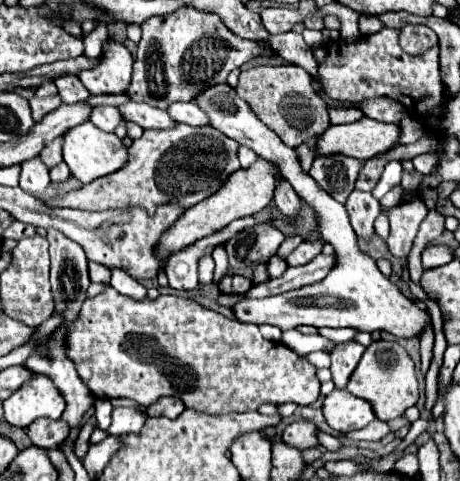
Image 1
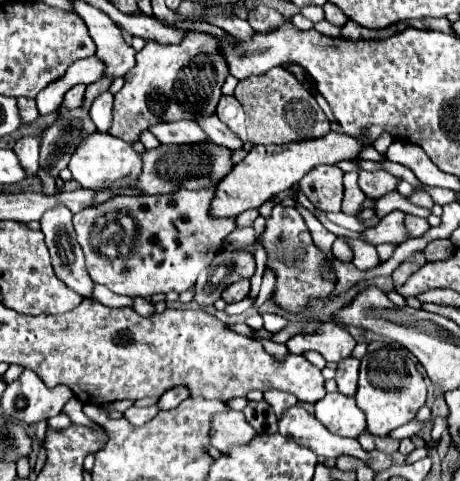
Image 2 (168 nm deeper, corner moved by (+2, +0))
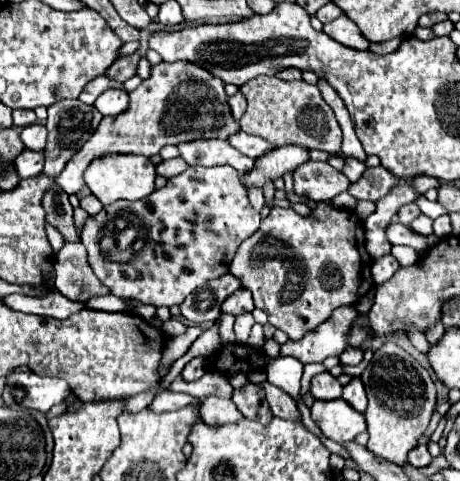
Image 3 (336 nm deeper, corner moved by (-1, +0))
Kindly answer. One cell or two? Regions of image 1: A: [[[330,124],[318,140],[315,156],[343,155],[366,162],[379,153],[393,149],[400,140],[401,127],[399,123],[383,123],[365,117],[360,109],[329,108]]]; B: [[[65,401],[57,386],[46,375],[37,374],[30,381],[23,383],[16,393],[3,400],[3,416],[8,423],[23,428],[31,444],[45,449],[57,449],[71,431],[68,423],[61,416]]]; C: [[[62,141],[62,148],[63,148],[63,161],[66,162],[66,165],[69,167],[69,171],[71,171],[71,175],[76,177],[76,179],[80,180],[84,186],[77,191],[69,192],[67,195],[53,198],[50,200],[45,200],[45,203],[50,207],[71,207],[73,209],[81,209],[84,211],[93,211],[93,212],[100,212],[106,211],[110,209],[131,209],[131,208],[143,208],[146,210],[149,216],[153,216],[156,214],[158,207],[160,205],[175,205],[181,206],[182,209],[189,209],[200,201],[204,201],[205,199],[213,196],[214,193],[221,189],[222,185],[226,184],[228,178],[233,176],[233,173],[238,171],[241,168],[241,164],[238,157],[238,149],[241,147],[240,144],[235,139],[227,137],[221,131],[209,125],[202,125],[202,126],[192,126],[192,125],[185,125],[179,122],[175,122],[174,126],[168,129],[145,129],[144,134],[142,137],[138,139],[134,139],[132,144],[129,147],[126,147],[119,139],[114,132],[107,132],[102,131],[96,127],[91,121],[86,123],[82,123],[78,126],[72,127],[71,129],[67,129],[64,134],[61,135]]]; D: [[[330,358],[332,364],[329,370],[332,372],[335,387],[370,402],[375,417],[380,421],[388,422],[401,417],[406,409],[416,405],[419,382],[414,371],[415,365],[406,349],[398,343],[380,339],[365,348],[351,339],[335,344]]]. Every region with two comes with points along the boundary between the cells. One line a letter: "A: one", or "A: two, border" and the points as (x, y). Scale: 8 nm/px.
A: two, border (364, 117), (347, 123), (332, 125)
B: two, border (61, 418), (36, 418), (22, 427)
C: two, border (127, 147), (127, 159), (122, 166), (84, 184)
D: two, border (365, 348), (349, 375), (345, 388)

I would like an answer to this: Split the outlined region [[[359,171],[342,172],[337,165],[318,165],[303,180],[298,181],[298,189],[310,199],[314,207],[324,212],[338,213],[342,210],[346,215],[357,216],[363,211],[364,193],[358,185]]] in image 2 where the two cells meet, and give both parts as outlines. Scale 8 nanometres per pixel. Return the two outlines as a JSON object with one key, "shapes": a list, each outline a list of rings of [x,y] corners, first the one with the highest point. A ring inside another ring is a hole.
{"shapes":[[[[318,165],[298,181],[298,189],[314,207],[324,212],[338,213],[343,200],[343,175],[337,165]]],[[[359,171],[344,172],[343,175],[343,200],[341,210],[346,215],[357,216],[363,211],[364,193],[360,190],[358,185]]]]}

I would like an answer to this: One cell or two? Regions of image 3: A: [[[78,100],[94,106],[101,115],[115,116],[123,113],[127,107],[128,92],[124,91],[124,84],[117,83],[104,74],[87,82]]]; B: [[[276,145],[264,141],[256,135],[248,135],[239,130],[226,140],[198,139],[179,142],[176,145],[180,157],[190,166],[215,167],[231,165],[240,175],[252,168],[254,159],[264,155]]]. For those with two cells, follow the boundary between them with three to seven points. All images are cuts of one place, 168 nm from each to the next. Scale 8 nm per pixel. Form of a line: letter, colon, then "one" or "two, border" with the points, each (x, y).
A: two, border (123, 90), (117, 87), (108, 88), (94, 101), (94, 105)
B: two, border (226, 139), (235, 148), (253, 160)

